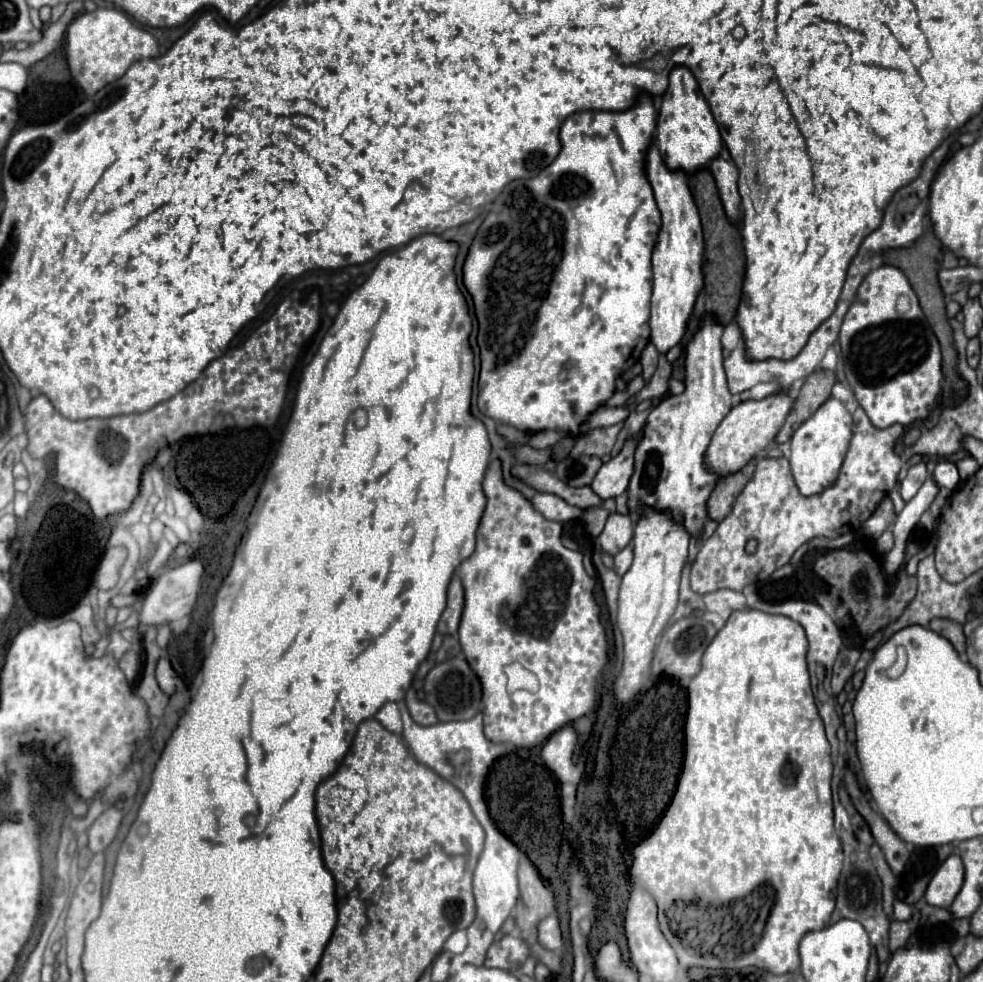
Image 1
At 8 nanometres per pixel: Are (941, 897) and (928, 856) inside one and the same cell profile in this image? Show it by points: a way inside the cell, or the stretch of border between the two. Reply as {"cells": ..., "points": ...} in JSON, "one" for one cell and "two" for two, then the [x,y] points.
{"cells":"two","points":[[923,899],[930,880],[937,872],[937,869],[939,869],[942,862],[949,855],[956,852]]}

